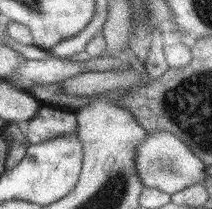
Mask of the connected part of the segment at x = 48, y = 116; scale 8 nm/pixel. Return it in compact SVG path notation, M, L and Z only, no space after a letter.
M44 104L36 116L29 120L25 137L31 144L38 144L57 136L76 135L77 130L76 113L52 109Z

